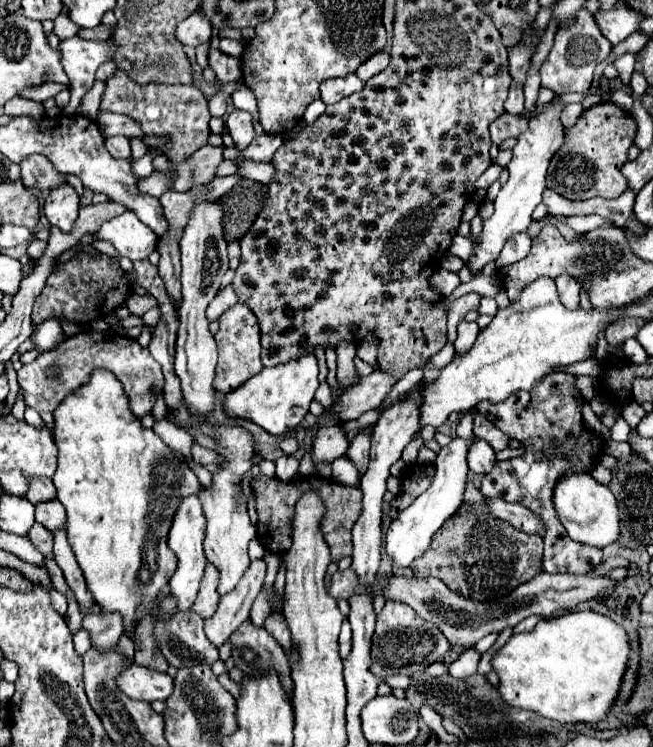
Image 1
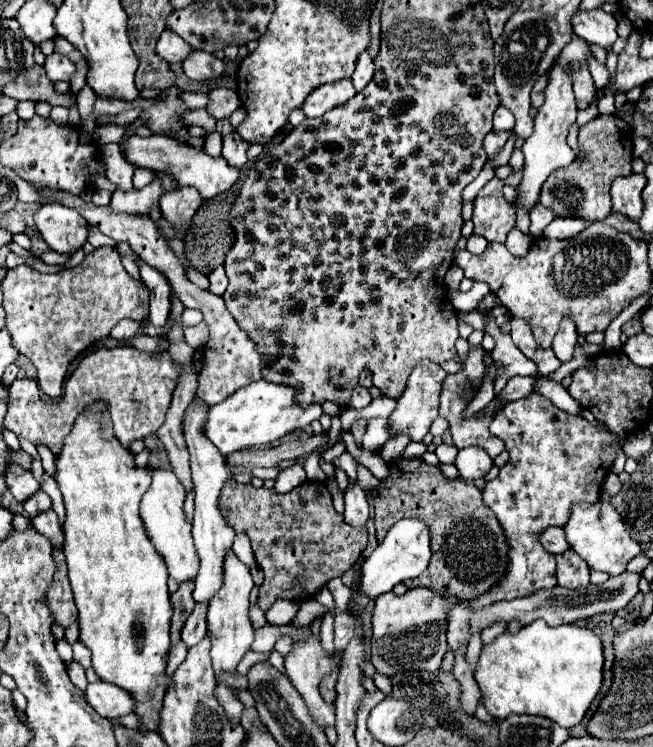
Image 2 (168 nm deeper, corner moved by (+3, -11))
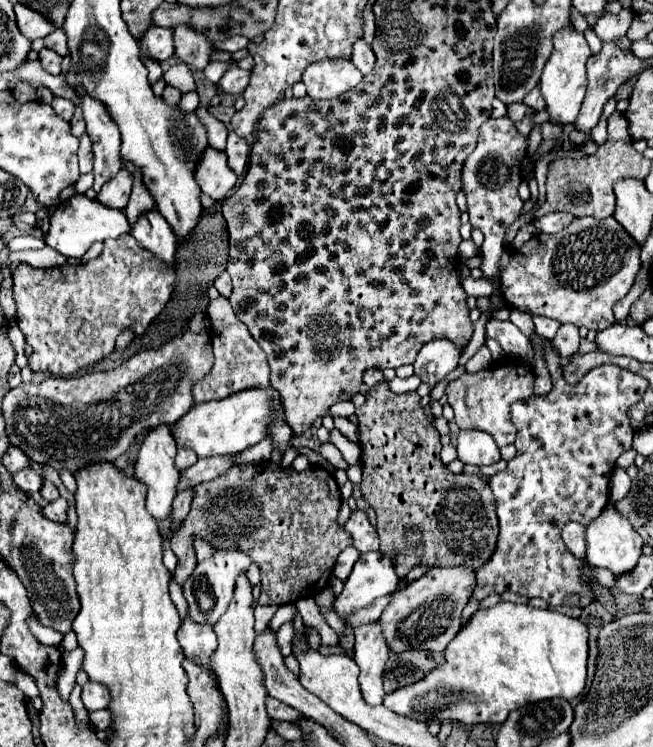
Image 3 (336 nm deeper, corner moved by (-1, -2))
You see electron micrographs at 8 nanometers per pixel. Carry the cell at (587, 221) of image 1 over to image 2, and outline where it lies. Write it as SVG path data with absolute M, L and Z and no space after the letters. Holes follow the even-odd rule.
M568 216L568 218L554 218L554 222L548 224L548 228L544 230L544 234L546 234L548 238L564 240L564 238L576 236L576 234L582 232L584 228L586 228L586 220L580 220L580 218L574 218L574 216Z

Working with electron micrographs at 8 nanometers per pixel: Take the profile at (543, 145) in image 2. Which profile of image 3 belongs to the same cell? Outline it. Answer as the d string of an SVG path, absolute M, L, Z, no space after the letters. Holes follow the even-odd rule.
M572 25L564 27L564 31L554 35L554 51L542 71L540 77L540 91L542 97L548 105L548 113L552 121L560 121L564 125L574 123L580 105L584 101L584 93L586 93L586 59L592 55L584 35L580 35L580 31L576 31Z

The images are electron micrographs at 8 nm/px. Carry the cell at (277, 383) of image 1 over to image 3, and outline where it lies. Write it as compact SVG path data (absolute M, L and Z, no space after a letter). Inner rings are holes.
M246 389L236 395L230 395L222 401L208 401L194 405L186 415L178 419L176 425L172 425L172 437L180 447L192 449L200 459L202 457L214 457L214 455L232 455L240 453L250 445L256 445L266 437L268 425L272 421L272 401L280 403L278 391L268 389Z

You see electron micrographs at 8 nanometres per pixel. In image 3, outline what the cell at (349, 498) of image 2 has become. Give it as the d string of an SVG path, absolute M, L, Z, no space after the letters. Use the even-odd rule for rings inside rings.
M354 511L344 527L352 537L352 547L358 549L360 553L368 553L368 551L376 551L378 549L378 533L370 525L366 513Z

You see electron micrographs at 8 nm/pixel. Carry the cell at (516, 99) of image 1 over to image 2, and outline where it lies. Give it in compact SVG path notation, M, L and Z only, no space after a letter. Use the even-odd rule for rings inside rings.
M498 108L494 112L494 130L512 130L514 128L514 116L508 112L508 108Z

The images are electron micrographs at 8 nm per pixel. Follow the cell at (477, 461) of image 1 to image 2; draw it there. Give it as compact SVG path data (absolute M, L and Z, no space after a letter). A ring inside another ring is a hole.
M470 446L470 448L464 448L458 452L456 456L456 468L460 472L460 478L462 480L478 480L478 478L484 478L490 468L492 468L492 458L478 446Z

